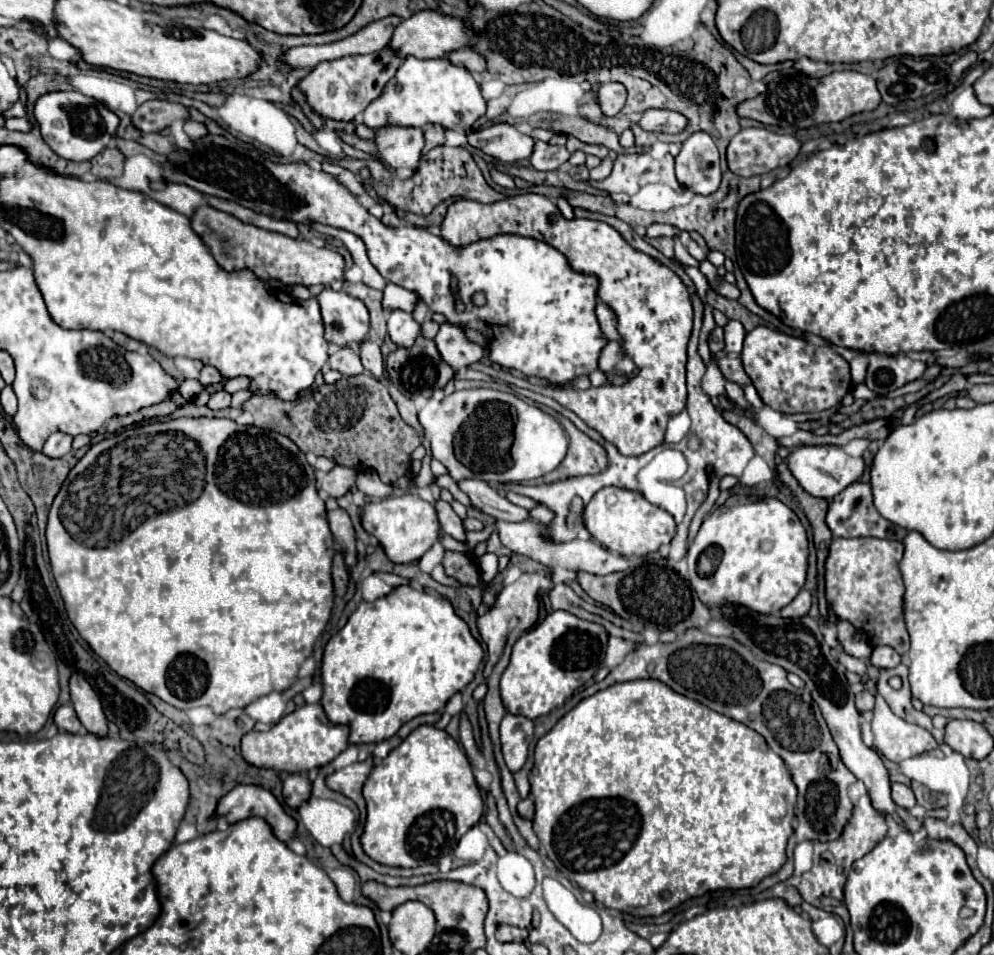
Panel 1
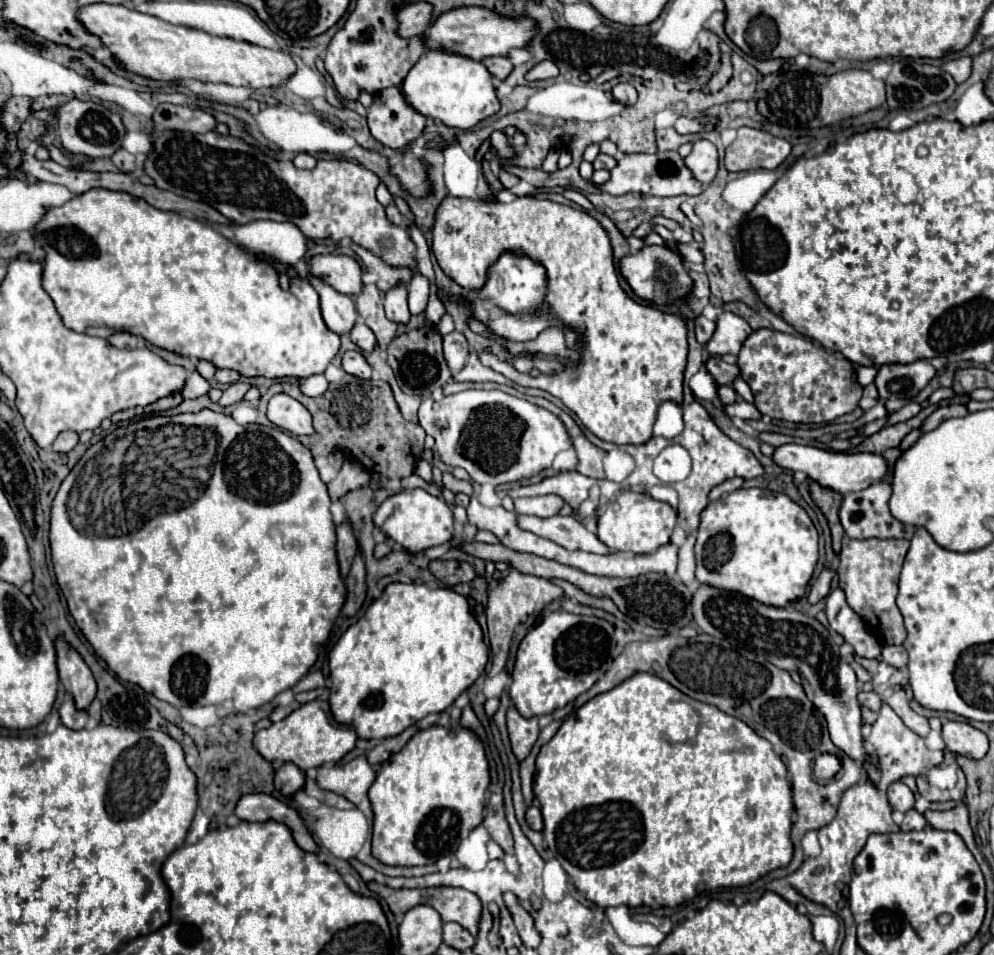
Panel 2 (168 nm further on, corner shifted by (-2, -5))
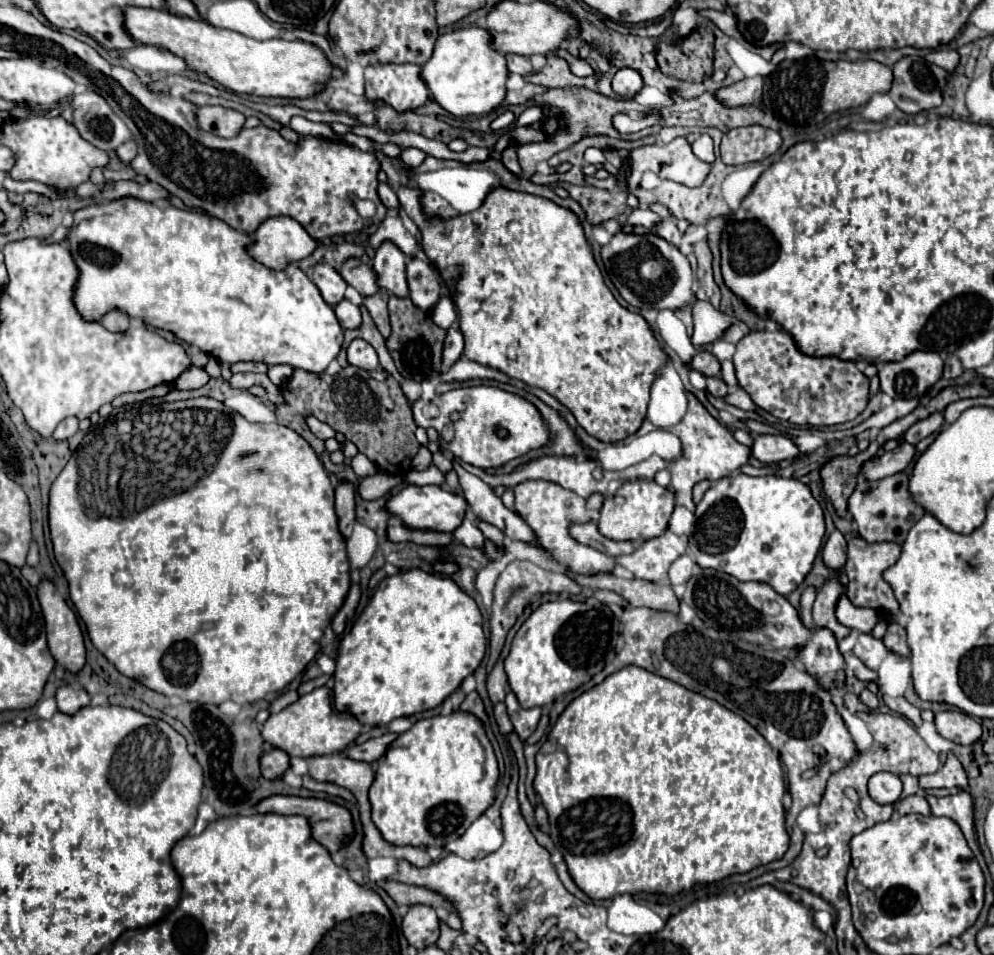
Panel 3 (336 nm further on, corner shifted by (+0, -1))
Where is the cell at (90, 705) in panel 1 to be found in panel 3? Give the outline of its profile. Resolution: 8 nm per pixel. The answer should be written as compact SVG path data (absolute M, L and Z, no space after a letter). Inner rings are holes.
M41 581L37 595L47 625L49 651L55 663L63 665L65 671L73 675L81 673L85 667L85 645L75 613L69 609L51 581Z

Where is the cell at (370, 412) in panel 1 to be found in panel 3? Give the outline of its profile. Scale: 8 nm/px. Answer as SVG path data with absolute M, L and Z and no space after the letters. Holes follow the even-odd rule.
M349 365L337 375L295 369L293 377L281 387L281 393L283 403L275 407L277 423L297 431L315 453L323 453L323 441L309 433L303 425L303 415L315 415L319 421L331 425L337 433L345 435L347 441L355 443L355 447L379 469L393 475L405 475L411 469L411 459L419 451L419 441L415 439L417 425L399 383L395 383L395 379L383 369L363 371Z

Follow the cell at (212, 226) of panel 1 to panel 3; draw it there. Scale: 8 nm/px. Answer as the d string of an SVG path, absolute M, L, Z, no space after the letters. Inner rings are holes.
M347 259L345 263L341 263L337 267L339 275L351 285L355 287L363 297L365 295L373 295L377 291L377 283L375 283L375 273L361 261L361 259Z

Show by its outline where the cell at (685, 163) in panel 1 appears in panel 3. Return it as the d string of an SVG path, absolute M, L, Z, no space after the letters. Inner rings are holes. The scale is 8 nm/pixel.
M699 135L697 139L695 139L695 143L691 145L691 149L693 149L693 153L695 153L695 157L699 159L699 161L703 161L703 163L713 163L715 161L715 155L713 155L713 141L711 141L711 137L709 135Z

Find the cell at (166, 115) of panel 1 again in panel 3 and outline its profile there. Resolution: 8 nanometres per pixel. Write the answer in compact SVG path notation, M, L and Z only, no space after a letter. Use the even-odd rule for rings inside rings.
M197 107L195 119L203 131L219 137L237 135L245 123L245 117L241 113L225 107Z

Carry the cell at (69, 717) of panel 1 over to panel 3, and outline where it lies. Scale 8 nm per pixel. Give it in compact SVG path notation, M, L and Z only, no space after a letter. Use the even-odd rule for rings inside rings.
M63 685L57 689L57 709L65 715L75 715L79 709L87 707L91 697L85 689L73 689L71 685Z

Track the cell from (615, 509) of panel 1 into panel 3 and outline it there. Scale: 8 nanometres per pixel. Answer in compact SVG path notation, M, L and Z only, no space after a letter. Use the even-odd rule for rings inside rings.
M625 481L617 495L623 497L623 503L617 505L613 497L603 501L599 531L613 541L647 541L659 537L669 523L669 517L675 509L675 497L669 489L657 485L655 481Z

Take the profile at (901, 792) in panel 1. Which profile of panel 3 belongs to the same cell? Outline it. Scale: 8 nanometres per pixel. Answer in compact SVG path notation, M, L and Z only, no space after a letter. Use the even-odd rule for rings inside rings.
M875 773L869 779L869 795L877 803L893 805L901 799L901 791L903 791L903 783L893 773Z

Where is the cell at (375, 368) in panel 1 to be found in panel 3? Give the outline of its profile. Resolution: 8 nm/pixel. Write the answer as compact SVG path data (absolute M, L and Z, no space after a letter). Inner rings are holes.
M343 299L343 303L339 303L335 307L335 315L343 329L359 329L361 327L361 311L357 305L353 305L347 299Z

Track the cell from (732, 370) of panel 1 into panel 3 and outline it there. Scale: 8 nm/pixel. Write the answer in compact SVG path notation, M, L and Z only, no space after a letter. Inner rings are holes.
M701 351L691 361L691 367L695 367L705 377L719 377L721 375L721 363L719 363L719 359L713 353L709 353L709 351Z

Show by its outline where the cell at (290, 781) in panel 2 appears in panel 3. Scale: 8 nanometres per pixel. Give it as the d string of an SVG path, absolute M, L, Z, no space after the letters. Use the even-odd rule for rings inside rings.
M271 749L261 755L261 773L265 779L279 779L289 769L289 755L281 749Z

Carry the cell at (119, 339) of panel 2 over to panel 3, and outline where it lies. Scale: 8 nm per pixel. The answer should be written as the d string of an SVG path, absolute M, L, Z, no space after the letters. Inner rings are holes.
M109 311L101 319L101 325L107 331L111 331L111 333L123 333L123 331L127 331L129 329L129 323L131 323L131 319L125 313L121 313L121 311Z

